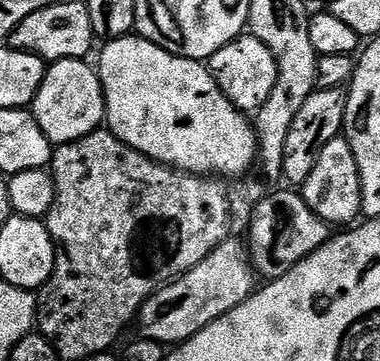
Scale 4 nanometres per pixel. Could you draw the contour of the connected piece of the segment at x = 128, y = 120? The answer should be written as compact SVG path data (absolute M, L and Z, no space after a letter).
M141 35L117 37L103 46L96 68L106 96L105 124L114 136L180 173L215 179L249 174L258 156L255 126L222 94L203 62L164 51Z

